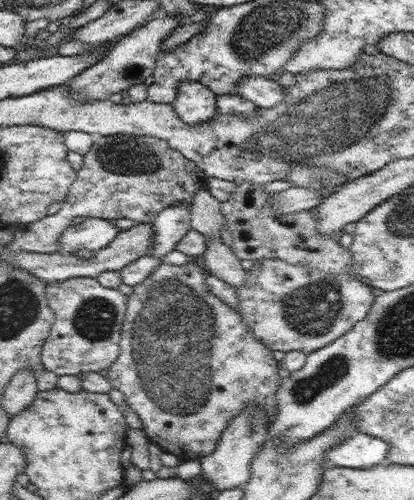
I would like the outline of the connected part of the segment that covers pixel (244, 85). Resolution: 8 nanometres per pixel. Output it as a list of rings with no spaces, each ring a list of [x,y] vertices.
[[[246,76],[238,84],[238,96],[251,100],[260,109],[270,109],[285,102],[284,87],[278,84],[277,79],[262,76]]]

